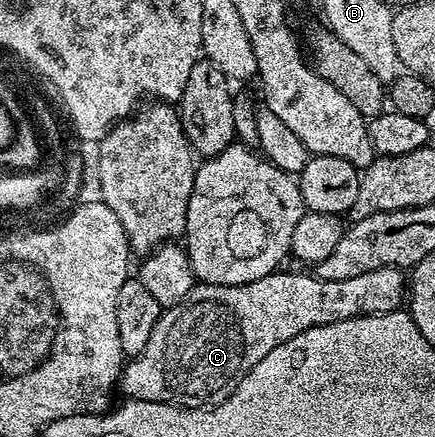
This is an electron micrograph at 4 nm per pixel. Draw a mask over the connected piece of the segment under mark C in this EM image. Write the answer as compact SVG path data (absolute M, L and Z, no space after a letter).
M397 266L376 268L376 272L352 276L352 280L320 280L310 272L282 273L275 272L260 280L235 286L195 285L182 303L163 309L144 352L133 355L123 365L121 393L123 390L130 400L163 402L169 406L186 406L189 410L218 406L236 392L236 384L240 384L240 380L244 380L244 376L248 376L251 368L260 364L272 348L280 348L280 344L292 340L292 336L300 336L300 332L308 332L308 328L336 324L340 320L401 310L408 298L407 275Z

